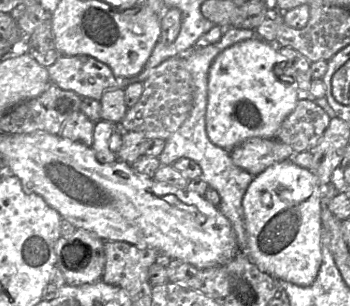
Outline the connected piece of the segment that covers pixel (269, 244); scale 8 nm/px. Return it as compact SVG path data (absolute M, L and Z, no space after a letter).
M291 160L277 162L254 177L242 207L248 255L260 270L279 281L311 285L322 263L322 196L324 187L315 172Z

